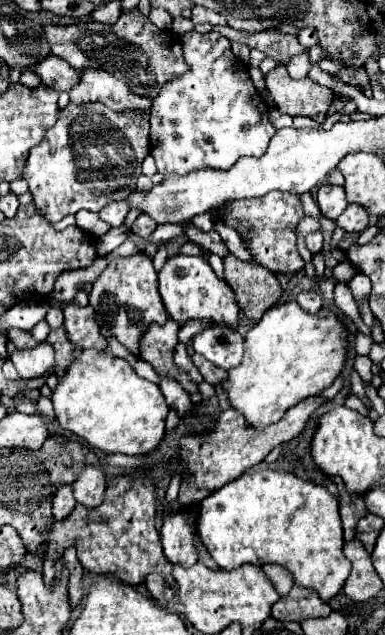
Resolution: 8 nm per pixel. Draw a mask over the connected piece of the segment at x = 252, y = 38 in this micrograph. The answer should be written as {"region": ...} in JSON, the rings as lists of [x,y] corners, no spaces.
{"region":[[[216,26],[216,30],[226,36],[230,42],[246,44],[248,48],[256,48],[276,60],[278,64],[288,64],[296,54],[304,54],[306,48],[300,46],[298,38],[292,34],[282,34],[280,30],[266,32],[238,32],[230,26]]]}

